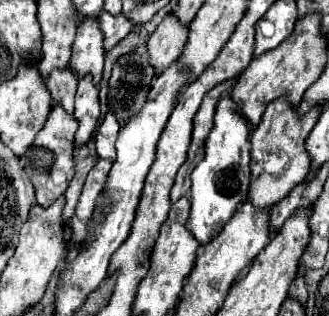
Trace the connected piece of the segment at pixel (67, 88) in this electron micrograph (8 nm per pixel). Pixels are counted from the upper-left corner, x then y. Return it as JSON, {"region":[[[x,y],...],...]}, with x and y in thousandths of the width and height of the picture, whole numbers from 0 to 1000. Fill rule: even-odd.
{"region":[[[213,218],[152,231],[152,244],[140,250],[140,282],[152,288],[158,339],[188,332],[201,358],[225,351],[231,269],[237,269],[237,250],[225,244],[225,231],[213,231]]]}

